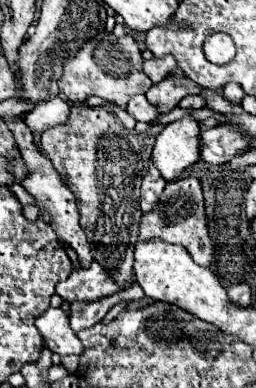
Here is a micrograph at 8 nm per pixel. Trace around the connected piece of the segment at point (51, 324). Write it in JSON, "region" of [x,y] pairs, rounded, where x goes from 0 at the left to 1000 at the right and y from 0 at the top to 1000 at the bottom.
{"region":[[[195,791],[141,822],[141,843],[195,905],[227,915],[320,915],[328,889],[266,838],[266,812],[227,791]]]}

